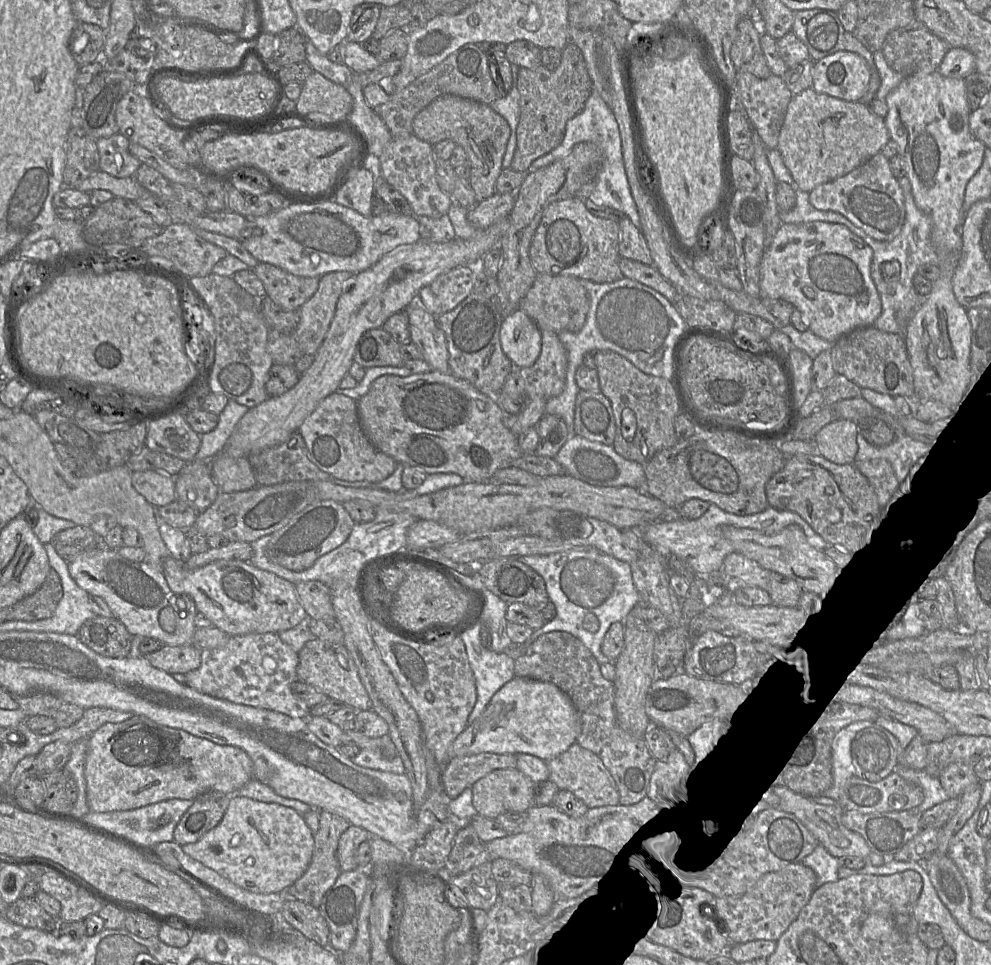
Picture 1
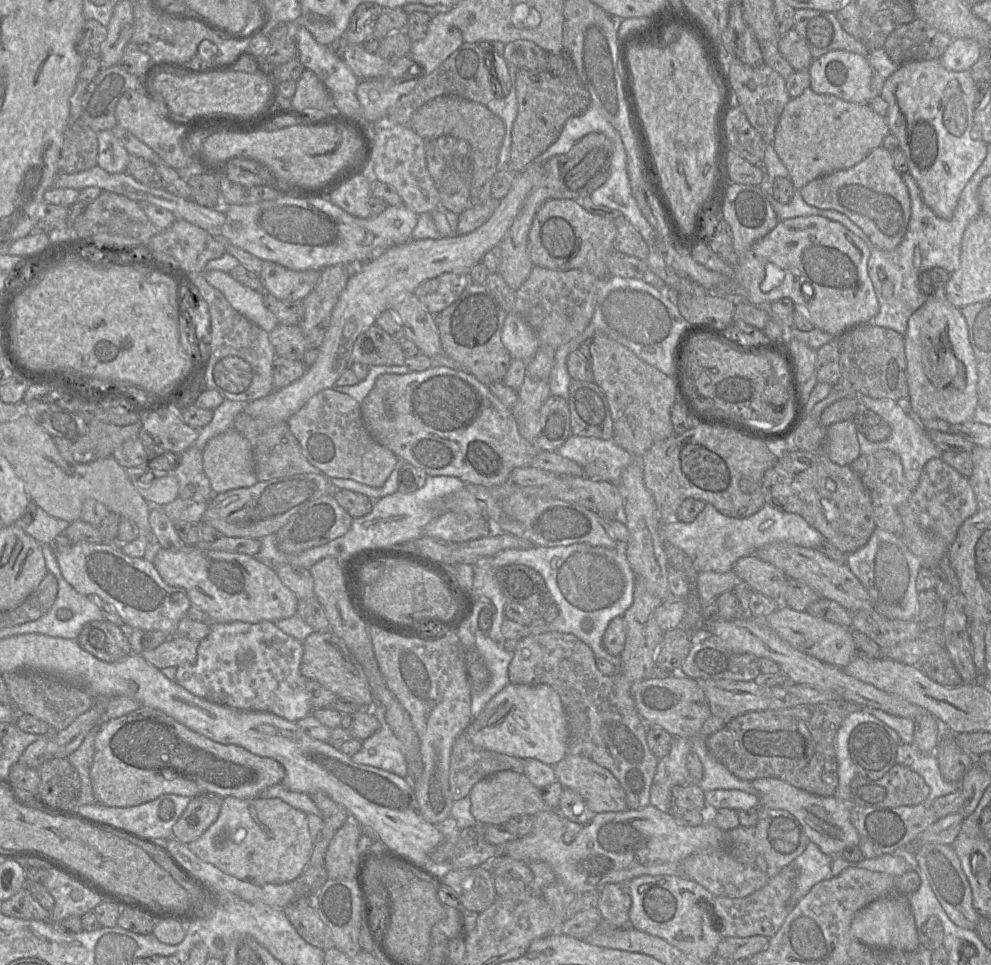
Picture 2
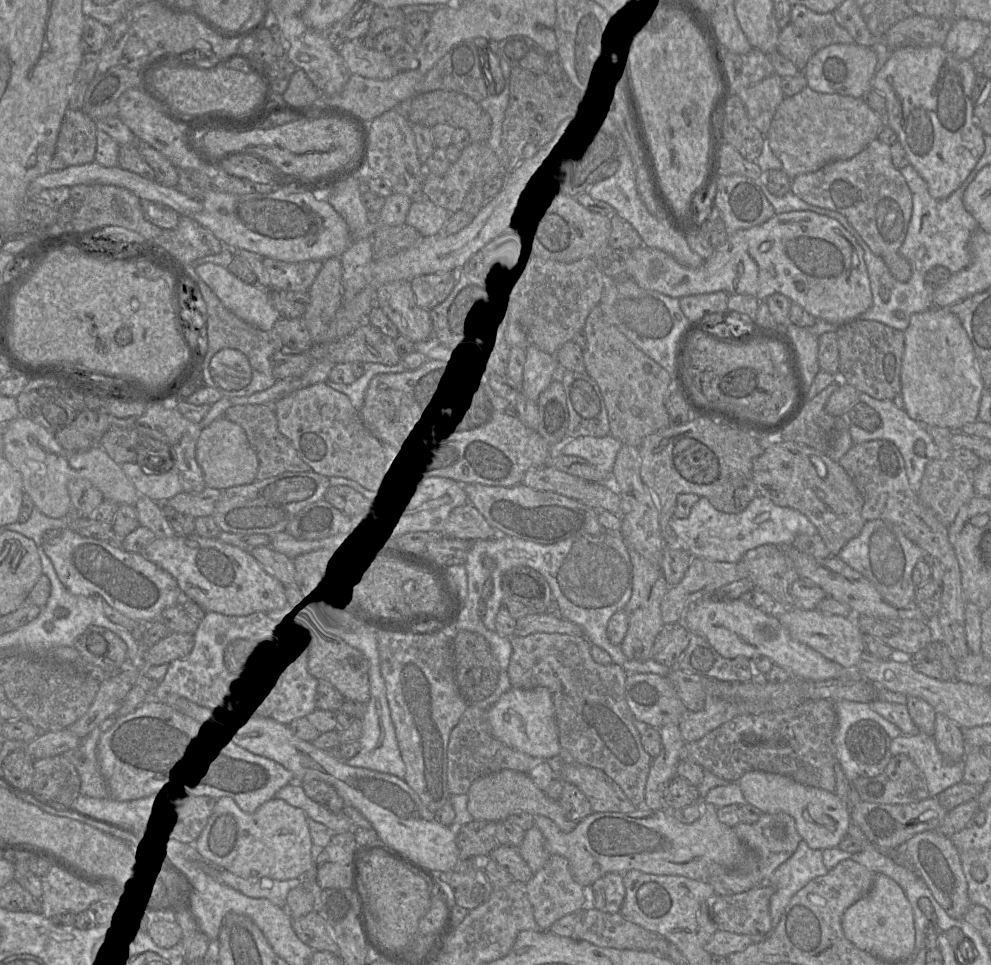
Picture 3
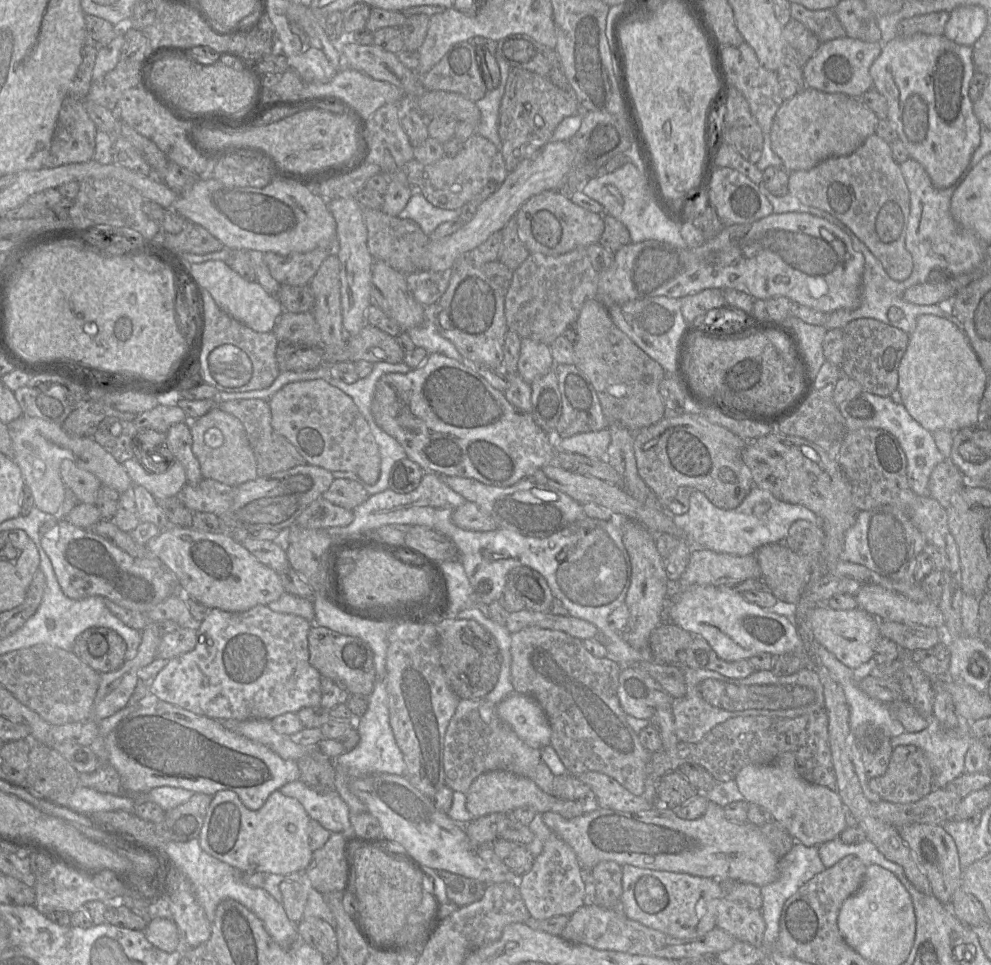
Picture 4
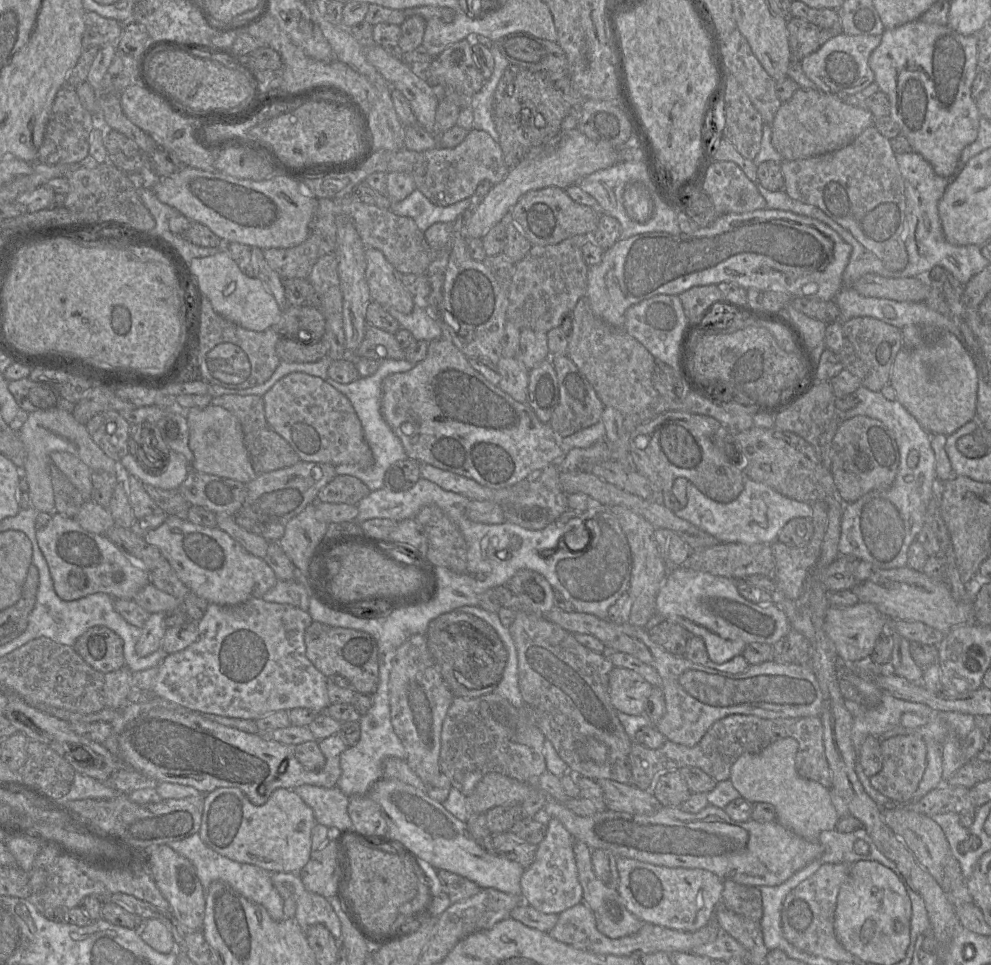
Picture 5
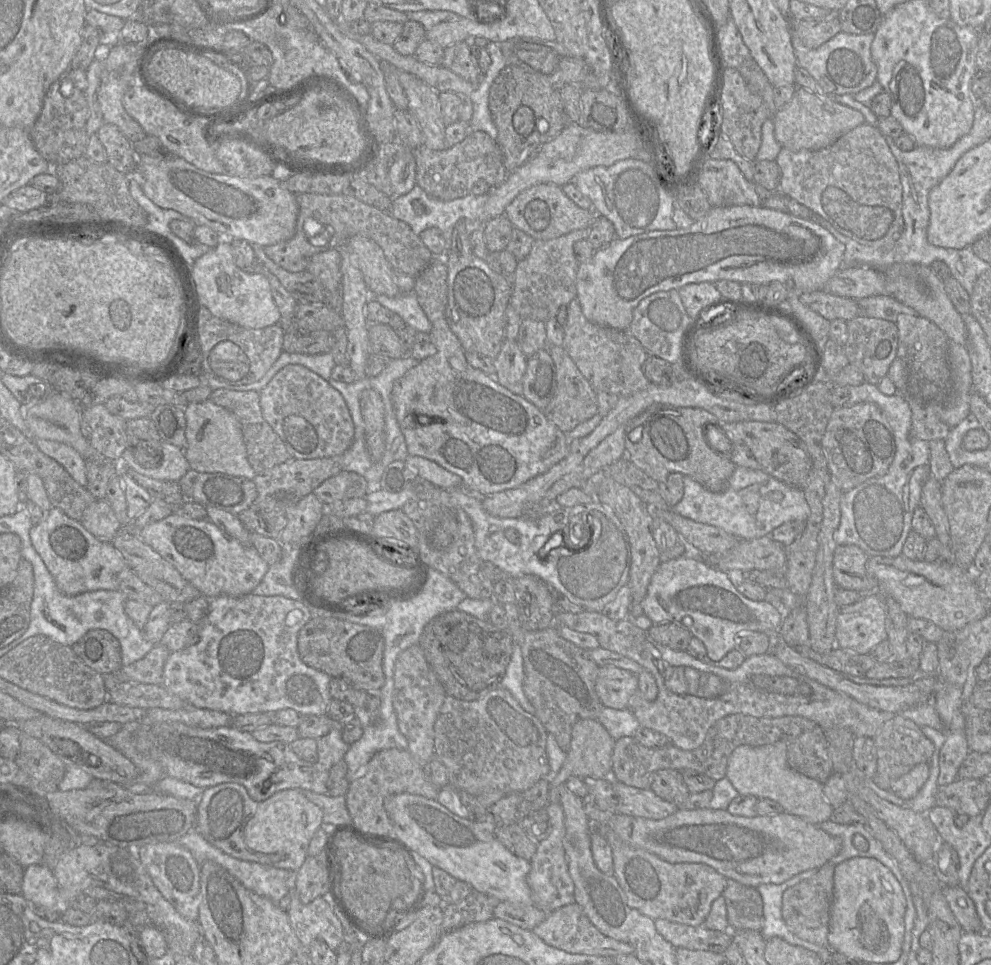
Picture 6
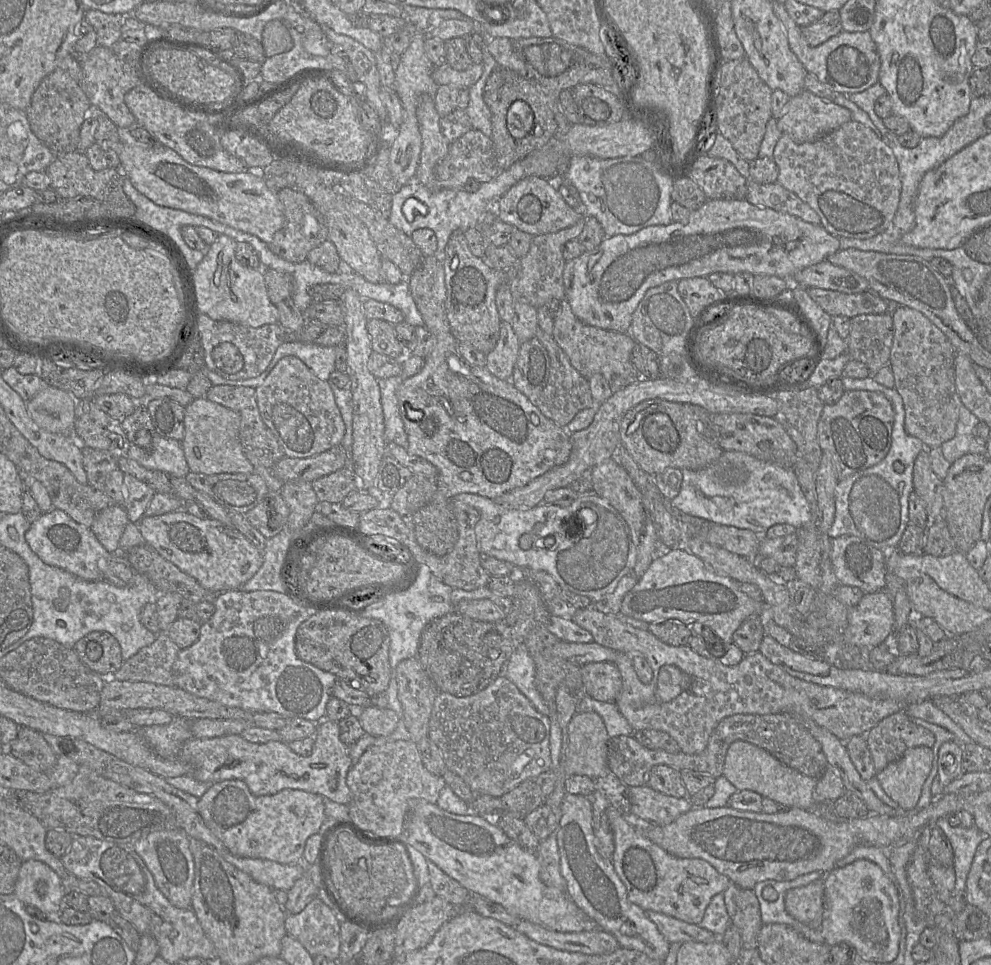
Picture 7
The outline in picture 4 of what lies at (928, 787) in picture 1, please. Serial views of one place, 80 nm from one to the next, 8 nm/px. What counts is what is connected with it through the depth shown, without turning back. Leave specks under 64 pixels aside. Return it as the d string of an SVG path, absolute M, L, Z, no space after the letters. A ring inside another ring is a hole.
M929 718L929 725L926 729L917 733L904 732L899 736L892 737L890 743L893 749L902 745L913 745L920 748L932 770L933 788L941 789L965 772L965 756L973 739L975 738L970 733L970 722L960 721L957 728L944 730L936 719Z

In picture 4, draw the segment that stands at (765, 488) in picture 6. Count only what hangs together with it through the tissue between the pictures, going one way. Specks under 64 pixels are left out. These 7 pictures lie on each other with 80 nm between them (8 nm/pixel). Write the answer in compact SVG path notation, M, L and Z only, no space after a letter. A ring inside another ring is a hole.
M756 486L738 507L728 510L716 507L702 492L693 490L689 498L689 510L672 517L674 523L688 535L692 548L738 556L753 554L759 547L770 543L783 543L790 526L797 520L807 520L817 526L821 524L815 513L804 506L782 502L769 491Z

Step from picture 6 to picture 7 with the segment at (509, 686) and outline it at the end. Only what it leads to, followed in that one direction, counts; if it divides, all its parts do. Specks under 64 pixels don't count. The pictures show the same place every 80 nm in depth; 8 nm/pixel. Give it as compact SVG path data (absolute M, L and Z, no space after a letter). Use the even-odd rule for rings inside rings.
M523 643L512 652L503 674L517 686L540 713L552 716L552 711L536 688L536 665Z

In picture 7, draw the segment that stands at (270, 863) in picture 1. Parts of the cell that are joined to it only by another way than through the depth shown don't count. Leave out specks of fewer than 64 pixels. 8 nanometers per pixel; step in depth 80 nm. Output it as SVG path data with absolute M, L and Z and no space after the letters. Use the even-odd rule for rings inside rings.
M237 779L211 783L198 801L198 811L205 825L233 855L280 864L301 862L307 839L322 834L329 824L321 795L283 789L273 795L255 796L244 781Z

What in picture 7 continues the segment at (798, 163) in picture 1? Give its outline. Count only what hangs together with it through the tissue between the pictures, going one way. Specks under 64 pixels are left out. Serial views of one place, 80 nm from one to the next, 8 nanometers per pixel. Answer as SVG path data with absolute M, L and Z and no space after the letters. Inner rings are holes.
M804 89L791 97L777 126L796 143L816 141L852 120L850 110Z

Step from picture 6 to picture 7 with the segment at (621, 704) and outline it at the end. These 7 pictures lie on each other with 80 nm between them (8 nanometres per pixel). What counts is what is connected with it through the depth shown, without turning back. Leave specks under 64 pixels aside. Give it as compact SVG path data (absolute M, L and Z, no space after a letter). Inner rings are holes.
M590 662L581 667L585 693L596 700L615 702L622 689L622 677L612 662Z

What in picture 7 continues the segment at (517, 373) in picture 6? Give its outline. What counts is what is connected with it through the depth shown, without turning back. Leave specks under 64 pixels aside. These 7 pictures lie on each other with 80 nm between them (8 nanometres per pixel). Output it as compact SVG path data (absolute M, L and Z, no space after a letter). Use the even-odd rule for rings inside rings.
M501 321L500 334L493 350L486 354L486 368L495 377L511 381L520 343L512 323Z

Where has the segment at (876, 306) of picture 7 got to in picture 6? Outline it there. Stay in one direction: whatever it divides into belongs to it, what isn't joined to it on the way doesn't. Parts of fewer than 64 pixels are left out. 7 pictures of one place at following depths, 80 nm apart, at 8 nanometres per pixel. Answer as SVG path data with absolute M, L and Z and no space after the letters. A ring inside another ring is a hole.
M825 289L804 292L799 296L799 301L829 321L849 321L862 315L856 299L839 296Z

